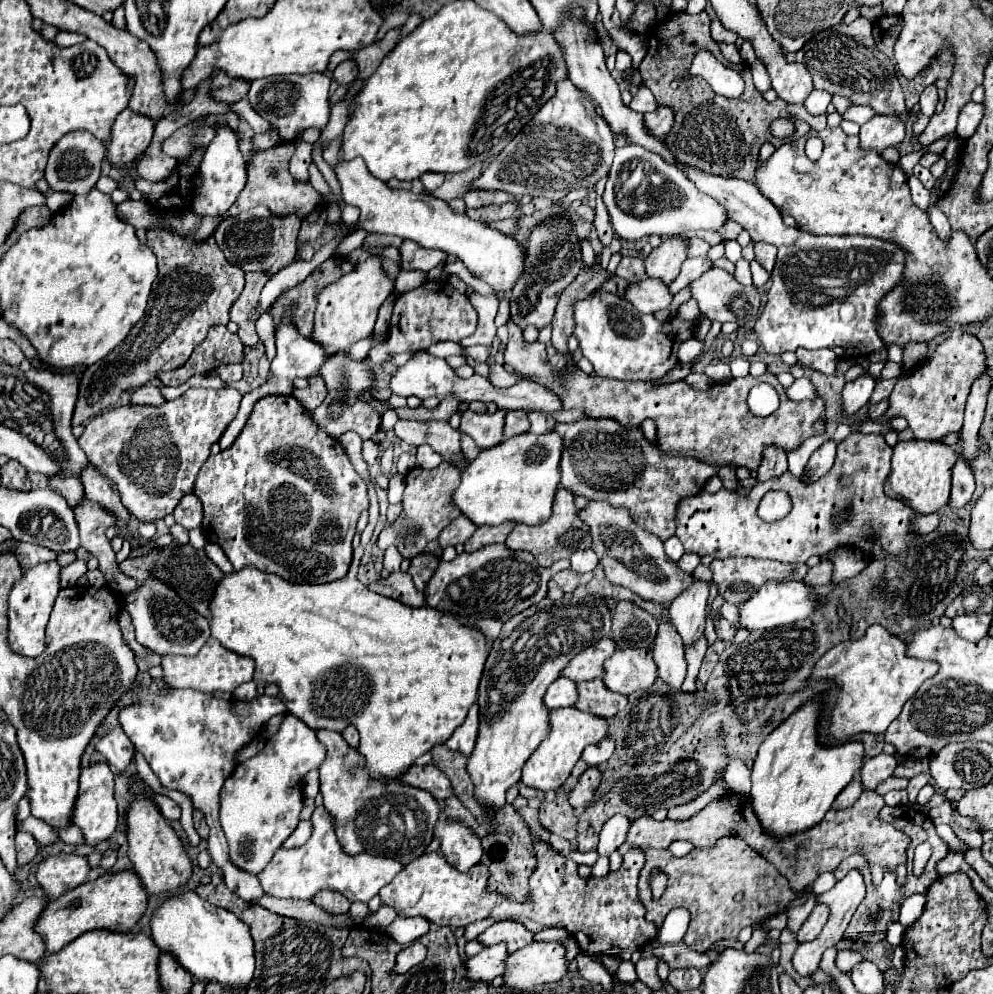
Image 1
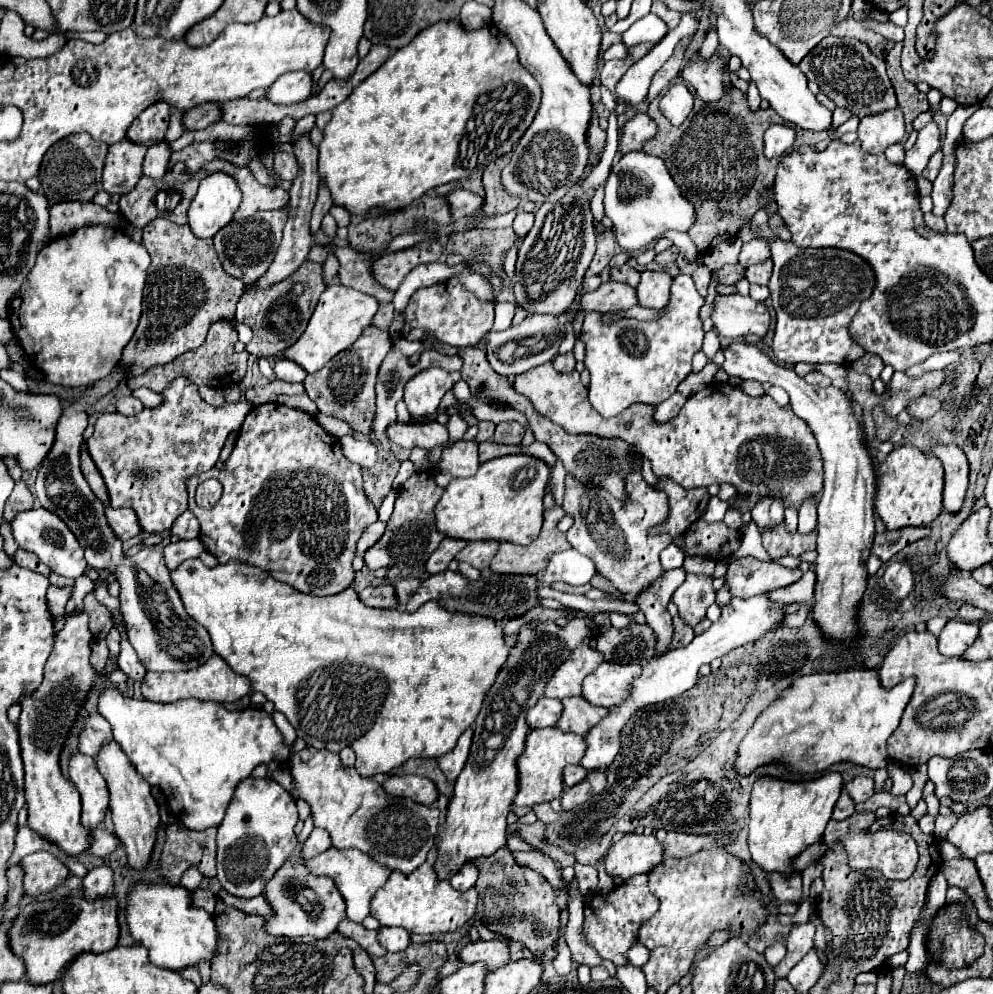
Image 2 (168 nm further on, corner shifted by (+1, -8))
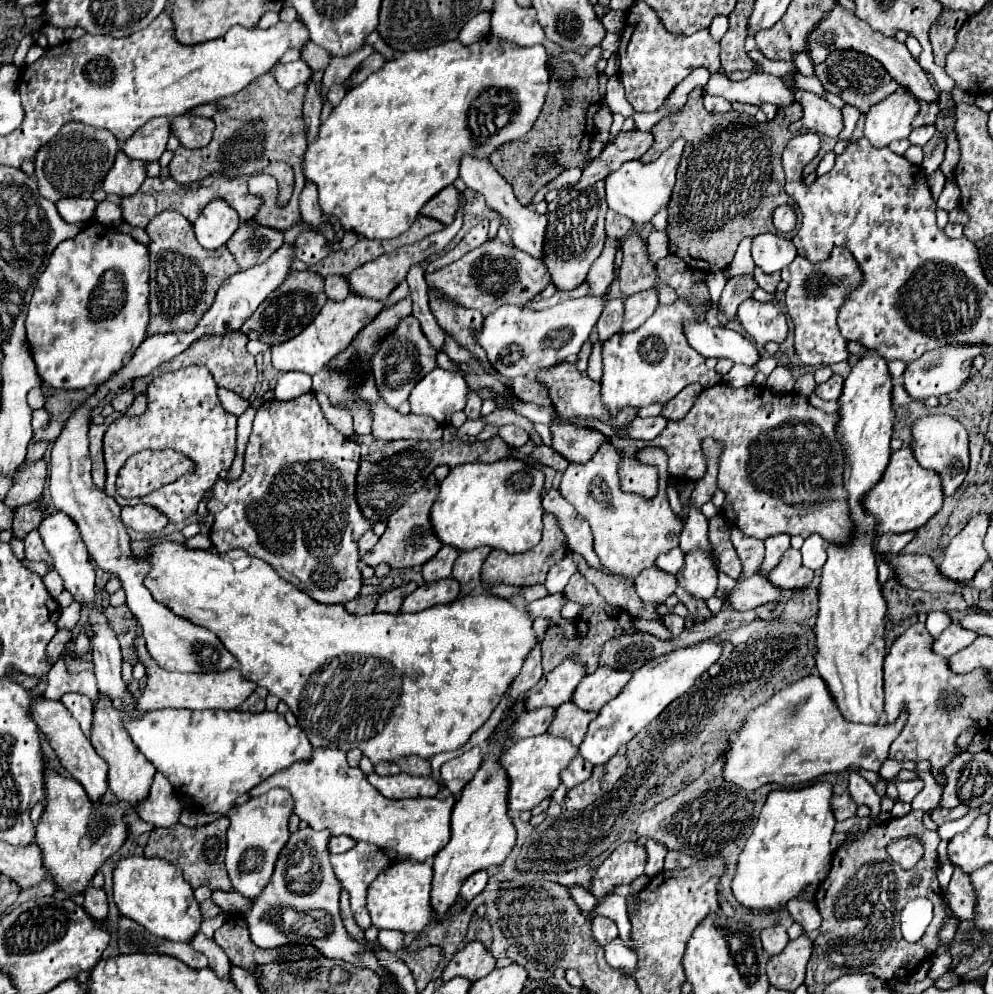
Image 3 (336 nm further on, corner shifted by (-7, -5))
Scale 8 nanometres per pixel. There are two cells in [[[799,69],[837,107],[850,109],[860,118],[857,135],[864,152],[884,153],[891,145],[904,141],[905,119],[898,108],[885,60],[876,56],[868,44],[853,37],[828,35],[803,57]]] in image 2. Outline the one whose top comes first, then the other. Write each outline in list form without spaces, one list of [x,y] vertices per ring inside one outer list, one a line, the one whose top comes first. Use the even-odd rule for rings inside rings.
[[[828,35],[803,57],[799,69],[808,82],[816,83],[820,92],[831,99],[837,107],[850,109],[858,118],[879,115],[884,111],[898,108],[898,100],[885,60],[876,56],[868,44],[853,37]]]
[[[899,108],[860,118],[858,140],[861,149],[870,154],[884,153],[891,145],[904,141],[905,119]]]

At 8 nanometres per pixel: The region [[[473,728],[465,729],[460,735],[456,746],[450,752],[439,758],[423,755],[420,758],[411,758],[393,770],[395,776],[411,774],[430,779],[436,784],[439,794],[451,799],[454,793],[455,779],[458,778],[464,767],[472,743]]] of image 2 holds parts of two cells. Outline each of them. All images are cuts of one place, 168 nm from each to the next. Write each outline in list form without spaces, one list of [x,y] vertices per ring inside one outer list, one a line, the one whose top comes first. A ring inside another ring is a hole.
[[[473,728],[465,729],[460,735],[458,742],[456,742],[456,746],[450,752],[439,757],[441,771],[443,771],[448,781],[455,782],[455,779],[460,775],[466,760],[468,760],[472,736]]]
[[[423,755],[420,758],[408,759],[404,765],[396,768],[392,773],[395,776],[411,774],[430,779],[436,784],[439,794],[445,795],[445,797],[448,797],[448,800],[451,799],[454,793],[453,782],[446,779],[443,771],[441,771],[439,758],[433,756]]]

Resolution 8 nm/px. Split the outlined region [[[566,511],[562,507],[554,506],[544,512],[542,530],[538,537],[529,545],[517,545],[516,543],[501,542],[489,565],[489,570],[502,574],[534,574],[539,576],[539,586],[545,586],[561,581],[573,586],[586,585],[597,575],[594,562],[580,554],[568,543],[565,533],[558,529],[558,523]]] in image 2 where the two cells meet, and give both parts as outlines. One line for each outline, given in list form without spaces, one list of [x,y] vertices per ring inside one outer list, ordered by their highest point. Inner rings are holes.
[[[554,506],[552,509],[546,509],[542,530],[538,537],[529,545],[517,545],[516,543],[506,541],[501,542],[496,555],[489,565],[489,570],[502,574],[534,574],[536,576],[543,574],[546,567],[548,567],[552,555],[572,548],[572,545],[566,539],[565,533],[558,529],[558,523],[560,523],[564,515],[566,515],[566,511],[562,507]]]
[[[576,549],[556,553],[550,558],[548,567],[539,575],[539,586],[561,581],[573,586],[586,585],[597,575],[594,562]]]

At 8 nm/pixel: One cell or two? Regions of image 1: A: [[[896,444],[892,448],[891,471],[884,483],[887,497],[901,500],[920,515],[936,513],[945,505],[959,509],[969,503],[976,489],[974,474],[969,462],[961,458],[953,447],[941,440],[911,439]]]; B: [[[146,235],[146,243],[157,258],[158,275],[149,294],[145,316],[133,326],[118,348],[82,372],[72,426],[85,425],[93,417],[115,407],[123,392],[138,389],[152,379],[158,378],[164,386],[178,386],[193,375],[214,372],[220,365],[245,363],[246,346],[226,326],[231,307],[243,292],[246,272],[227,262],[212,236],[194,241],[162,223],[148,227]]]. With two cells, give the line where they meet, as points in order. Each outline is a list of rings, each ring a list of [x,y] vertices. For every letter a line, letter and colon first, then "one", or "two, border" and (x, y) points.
A: two, border (959, 456), (951, 467), (948, 504)
B: two, border (225, 326), (222, 323), (212, 325), (181, 364), (174, 369), (162, 370), (158, 377)

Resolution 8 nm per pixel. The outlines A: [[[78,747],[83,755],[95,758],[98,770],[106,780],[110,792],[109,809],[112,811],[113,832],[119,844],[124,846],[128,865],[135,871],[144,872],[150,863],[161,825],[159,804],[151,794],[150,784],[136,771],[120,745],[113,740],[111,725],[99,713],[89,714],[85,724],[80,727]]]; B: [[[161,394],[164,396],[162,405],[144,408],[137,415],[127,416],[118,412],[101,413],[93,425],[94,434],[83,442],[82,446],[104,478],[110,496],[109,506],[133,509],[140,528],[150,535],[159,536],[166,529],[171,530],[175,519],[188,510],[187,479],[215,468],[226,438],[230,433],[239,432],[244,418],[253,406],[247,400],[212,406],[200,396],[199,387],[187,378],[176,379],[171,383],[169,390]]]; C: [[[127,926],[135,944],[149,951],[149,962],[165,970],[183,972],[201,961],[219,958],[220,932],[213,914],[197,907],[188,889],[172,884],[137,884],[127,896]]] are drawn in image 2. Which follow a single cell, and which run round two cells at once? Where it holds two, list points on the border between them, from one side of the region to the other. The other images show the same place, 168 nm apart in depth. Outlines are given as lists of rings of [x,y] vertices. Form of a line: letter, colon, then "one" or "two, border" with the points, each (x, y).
A: two, border (112, 740), (105, 743), (94, 757)
B: one
C: one

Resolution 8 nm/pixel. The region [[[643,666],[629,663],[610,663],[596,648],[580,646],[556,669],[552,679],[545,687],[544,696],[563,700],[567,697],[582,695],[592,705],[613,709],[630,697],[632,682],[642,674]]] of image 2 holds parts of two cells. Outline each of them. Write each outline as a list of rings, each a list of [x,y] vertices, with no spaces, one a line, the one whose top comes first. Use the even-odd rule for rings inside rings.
[[[580,646],[556,669],[545,687],[544,696],[563,700],[582,694],[582,682],[604,662],[604,655],[596,648]]]
[[[602,662],[582,682],[582,697],[592,705],[613,709],[630,697],[632,682],[642,674],[643,666]]]

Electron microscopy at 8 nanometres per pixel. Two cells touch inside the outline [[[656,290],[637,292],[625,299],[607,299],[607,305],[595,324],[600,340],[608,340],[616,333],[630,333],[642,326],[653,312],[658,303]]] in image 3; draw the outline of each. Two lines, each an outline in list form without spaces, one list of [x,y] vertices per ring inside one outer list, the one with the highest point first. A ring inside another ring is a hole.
[[[651,289],[637,292],[623,299],[624,318],[621,321],[619,333],[630,333],[642,326],[655,312],[659,304],[658,298],[657,291]]]
[[[607,299],[607,305],[600,316],[598,323],[595,324],[600,340],[608,340],[614,334],[619,333],[621,321],[624,318],[623,299]]]

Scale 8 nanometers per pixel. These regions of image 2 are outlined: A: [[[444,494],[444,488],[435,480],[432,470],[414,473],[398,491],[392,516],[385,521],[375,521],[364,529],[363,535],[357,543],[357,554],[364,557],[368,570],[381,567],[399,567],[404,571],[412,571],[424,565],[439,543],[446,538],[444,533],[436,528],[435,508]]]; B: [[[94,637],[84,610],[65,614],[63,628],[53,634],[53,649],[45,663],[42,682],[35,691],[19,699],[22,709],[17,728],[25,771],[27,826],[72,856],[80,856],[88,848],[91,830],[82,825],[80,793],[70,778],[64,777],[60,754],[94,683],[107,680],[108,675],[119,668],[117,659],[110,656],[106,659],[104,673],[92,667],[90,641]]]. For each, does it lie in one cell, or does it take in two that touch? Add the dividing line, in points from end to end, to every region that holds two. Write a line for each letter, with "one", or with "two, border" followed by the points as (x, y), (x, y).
A: two, border (387, 522), (384, 532), (363, 555)
B: one

